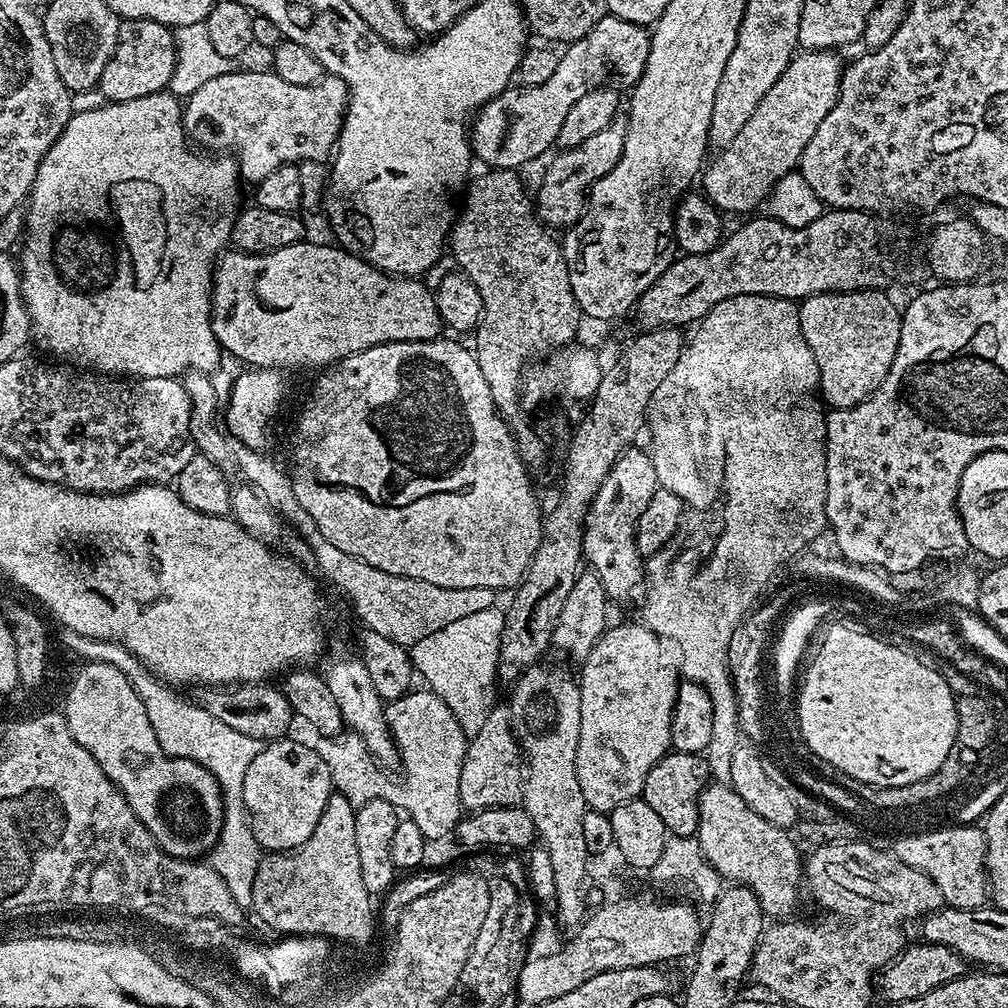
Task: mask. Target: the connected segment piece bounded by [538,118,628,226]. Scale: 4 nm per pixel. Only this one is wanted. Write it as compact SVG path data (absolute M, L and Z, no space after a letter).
M617 118L610 122L610 126L606 126L606 130L601 130L598 134L592 135L582 146L559 153L560 157L549 166L548 173L544 176L544 185L540 188L538 216L545 225L564 224L563 226L571 226L580 221L580 217L584 215L584 210L588 206L588 194L598 182L598 178L610 174L610 170L614 170L614 166L618 166L618 162L622 158L622 150L626 146L627 134L627 119Z

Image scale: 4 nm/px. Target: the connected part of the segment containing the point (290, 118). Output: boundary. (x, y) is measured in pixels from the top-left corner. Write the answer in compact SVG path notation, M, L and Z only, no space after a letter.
M226 70L218 78L212 78L210 82L206 82L206 86L202 86L202 90L198 90L192 96L187 97L186 103L183 105L184 129L189 141L191 141L193 145L205 144L205 146L208 147L205 149L208 150L232 150L228 148L236 148L234 156L238 161L239 179L241 181L249 180L252 186L259 186L260 183L264 181L265 176L268 176L274 169L279 168L282 164L295 164L299 166L305 162L327 161L329 157L333 155L341 132L344 131L344 121L348 111L348 103L348 87L343 84L337 76L325 75L323 79L317 83L307 84L306 86L294 86L294 82L286 82L271 70L265 70L265 72L232 72L232 70Z

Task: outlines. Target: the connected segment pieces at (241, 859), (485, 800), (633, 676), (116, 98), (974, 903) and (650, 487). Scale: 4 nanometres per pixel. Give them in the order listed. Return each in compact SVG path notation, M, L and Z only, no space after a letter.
M115 642L109 643L105 648L108 649L105 650L103 659L122 669L132 684L134 694L142 698L142 706L146 706L150 726L154 726L154 734L164 753L183 760L193 760L220 783L220 790L224 793L224 828L220 832L219 842L212 847L210 863L218 878L226 882L227 889L234 896L234 902L241 906L251 905L254 874L258 874L262 849L248 824L248 812L242 798L242 782L246 782L246 769L250 767L250 762L254 762L254 758L260 753L261 741L246 734L238 734L238 730L226 726L226 722L218 722L218 718L214 718L214 714L210 714L199 703L191 704L188 700L174 696L171 693L173 691L147 671L127 648Z
M493 707L482 730L471 737L462 762L460 779L460 802L469 813L481 812L483 808L511 808L521 803L524 795L525 773L522 771L522 753L512 734L508 721L508 709Z
M640 622L614 624L579 665L582 722L576 769L582 798L593 812L612 812L643 793L646 774L672 748L672 715L682 683L681 669L661 637Z
M153 20L124 22L118 30L118 46L106 70L102 70L98 92L105 96L105 101L113 104L146 98L146 94L165 91L172 83L175 69L176 38L173 29Z
M947 826L939 827L931 831L917 831L915 835L904 838L904 842L900 844L900 856L903 857L902 862L906 862L906 866L918 866L918 871L928 870L928 876L934 882L934 886L938 886L938 890L942 890L942 894L950 896L960 896L960 898L968 898L968 909L975 910L985 907L986 901L990 896L988 886L988 869L985 868L986 862L986 837L984 836L983 827L977 826Z
M636 446L629 447L620 453L619 461L604 479L588 519L584 521L583 559L604 585L604 595L609 601L639 601L645 594L646 565L636 545L636 532L638 536L640 519L646 506L650 506L650 498L654 498L657 487L651 455L647 451L639 452Z

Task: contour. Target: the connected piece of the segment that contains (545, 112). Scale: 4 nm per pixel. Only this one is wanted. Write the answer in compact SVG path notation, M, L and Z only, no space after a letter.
M611 14L604 16L590 34L582 40L573 40L559 53L554 74L546 82L521 87L521 92L504 92L476 113L470 128L475 159L485 160L492 170L520 170L523 164L538 159L548 147L555 145L566 114L586 94L611 84L639 83L646 70L651 41L645 25L626 22Z

